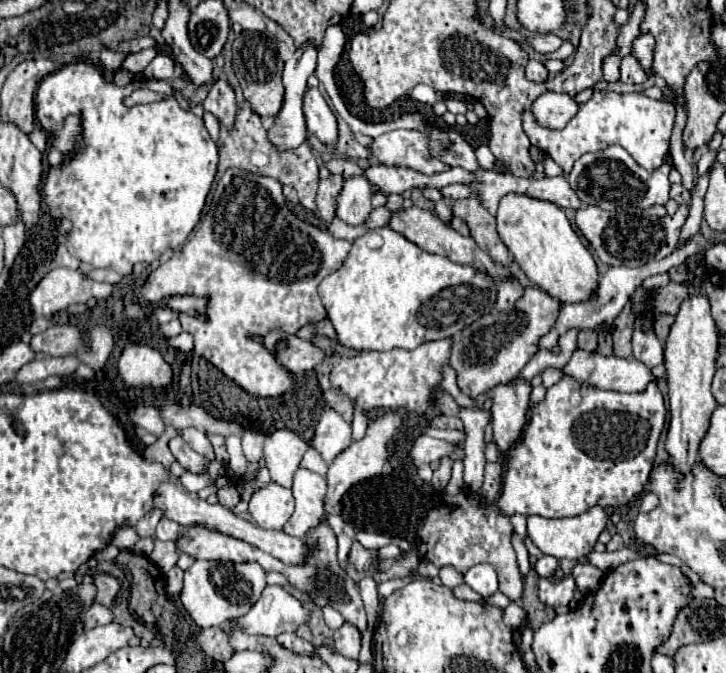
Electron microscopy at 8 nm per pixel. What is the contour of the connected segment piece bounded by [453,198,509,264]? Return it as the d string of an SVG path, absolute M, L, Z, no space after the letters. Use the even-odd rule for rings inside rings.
M465 198L453 202L453 214L467 222L467 226L471 228L471 236L481 250L485 250L499 264L509 262L509 250L497 234L497 220L479 200Z

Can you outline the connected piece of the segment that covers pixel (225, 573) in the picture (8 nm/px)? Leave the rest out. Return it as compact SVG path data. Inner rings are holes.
M195 560L195 564L189 570L185 570L179 600L193 618L193 622L205 630L211 626L223 626L227 620L247 614L249 608L261 596L263 588L265 588L265 572L257 564Z

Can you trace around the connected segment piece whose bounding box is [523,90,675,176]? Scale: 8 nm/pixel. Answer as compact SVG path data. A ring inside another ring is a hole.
M601 90L591 96L589 102L579 106L579 112L569 120L563 130L545 130L537 126L531 110L523 112L523 128L533 146L545 150L565 172L573 168L573 162L587 152L599 152L613 144L623 146L633 160L645 170L657 170L669 152L669 136L675 124L675 106L669 102L653 100L643 92L617 94Z

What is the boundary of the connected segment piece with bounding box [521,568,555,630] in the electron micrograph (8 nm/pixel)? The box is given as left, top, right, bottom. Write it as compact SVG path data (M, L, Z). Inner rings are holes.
M531 568L529 574L525 576L525 588L523 588L523 598L521 598L521 606L527 614L527 626L531 630L537 630L541 624L555 618L555 610L541 604L541 600L537 598L537 582L539 582L539 576Z

